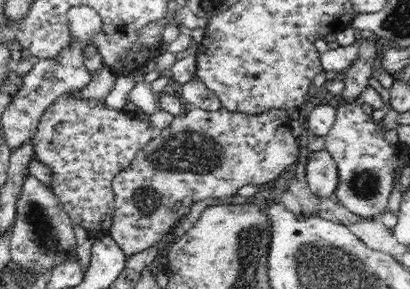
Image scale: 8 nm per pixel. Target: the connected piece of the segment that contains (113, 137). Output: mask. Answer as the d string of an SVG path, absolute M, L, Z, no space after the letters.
M80 91L64 95L54 104L50 105L46 111L44 111L40 119L40 123L38 124L38 129L36 129L34 135L30 137L30 142L34 144L34 157L39 162L42 162L46 164L46 166L52 168L52 191L56 194L56 196L58 196L63 210L71 217L71 221L76 225L80 225L80 227L83 227L95 237L104 237L108 236L108 229L111 226L111 219L113 213L115 212L114 203L116 196L114 196L114 192L112 191L112 181L115 175L119 171L122 171L122 168L128 167L128 165L133 162L139 148L144 147L154 137L154 135L157 134L157 132L152 126L149 125L149 123L143 121L143 119L128 118L122 110L110 109L107 105L105 105L106 102L104 102L104 99L82 100L82 98L78 96L78 93L80 93Z

